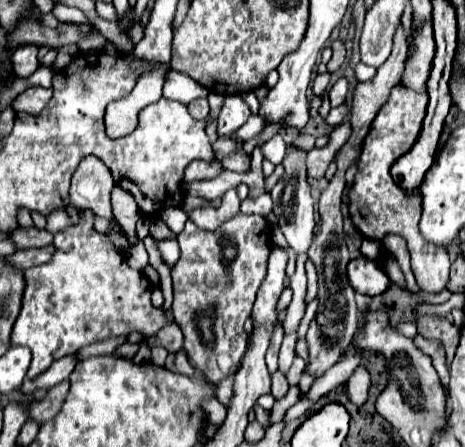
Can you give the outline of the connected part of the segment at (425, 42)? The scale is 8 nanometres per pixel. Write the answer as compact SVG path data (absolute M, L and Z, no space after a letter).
M424 22L420 30L412 26L412 52L408 52L408 58L406 58L402 84L410 86L412 90L422 90L430 76L434 52L436 52L436 46L432 38L432 24Z

